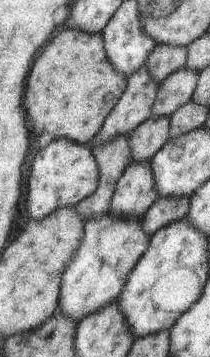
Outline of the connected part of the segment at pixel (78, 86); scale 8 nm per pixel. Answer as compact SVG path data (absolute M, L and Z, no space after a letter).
M62 30L44 48L40 60L36 60L36 68L32 68L24 108L28 108L28 118L36 132L87 146L99 135L126 89L127 77L111 64L101 34Z

